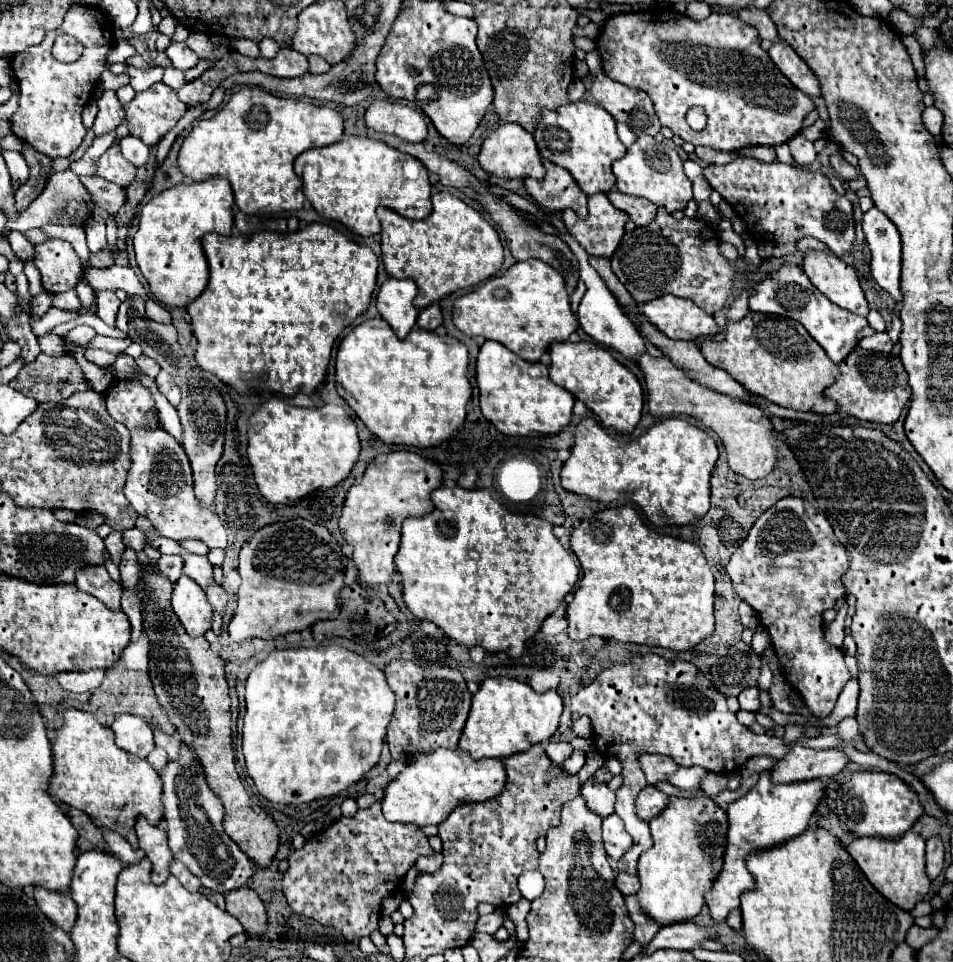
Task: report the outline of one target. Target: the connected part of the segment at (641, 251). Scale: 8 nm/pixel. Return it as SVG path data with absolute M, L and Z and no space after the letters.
M665 208L657 210L649 228L635 228L633 234L623 236L621 246L611 258L611 268L637 304L673 294L693 300L707 314L715 314L733 290L733 270L719 254L717 232L697 218L683 218L679 222Z

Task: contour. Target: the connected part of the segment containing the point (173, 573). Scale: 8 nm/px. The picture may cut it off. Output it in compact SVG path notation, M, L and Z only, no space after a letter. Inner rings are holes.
M161 556L159 558L159 574L169 578L173 584L183 574L183 560L181 556Z

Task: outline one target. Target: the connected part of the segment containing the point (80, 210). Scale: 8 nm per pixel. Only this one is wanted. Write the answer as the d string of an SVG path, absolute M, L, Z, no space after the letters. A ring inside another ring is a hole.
M63 170L63 172L57 172L49 178L43 194L23 212L19 212L13 220L7 222L3 234L7 236L9 232L13 230L31 230L31 228L41 228L43 224L63 224L63 226L69 226L73 220L79 220L79 222L85 222L87 216L91 214L93 210L93 202L91 202L91 196L89 192L85 192L85 186L81 184L79 176L71 170ZM67 210L67 212L63 212Z

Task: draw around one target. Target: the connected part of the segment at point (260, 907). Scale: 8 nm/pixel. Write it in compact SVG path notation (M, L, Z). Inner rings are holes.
M239 888L239 890L227 892L225 902L227 902L227 912L243 924L247 936L263 938L267 934L265 904L261 902L255 890Z

